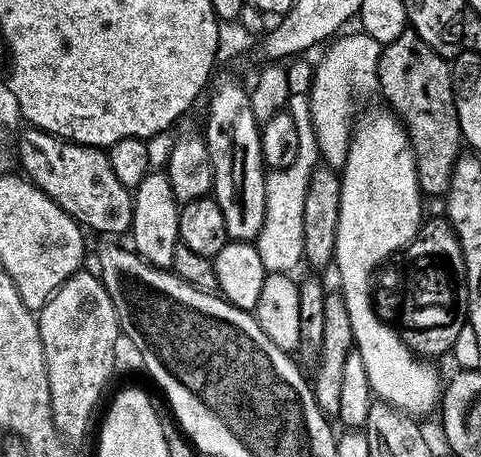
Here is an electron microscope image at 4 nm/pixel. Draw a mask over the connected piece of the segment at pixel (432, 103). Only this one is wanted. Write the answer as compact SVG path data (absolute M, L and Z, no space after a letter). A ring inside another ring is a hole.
M413 31L402 32L393 42L382 45L378 72L378 91L383 92L386 107L399 117L404 128L407 129L409 147L415 156L415 169L419 175L419 191L424 197L446 197L447 184L451 181L451 167L454 166L465 141L463 131L459 125L459 115L455 105L455 82L453 68L448 57L437 54Z

